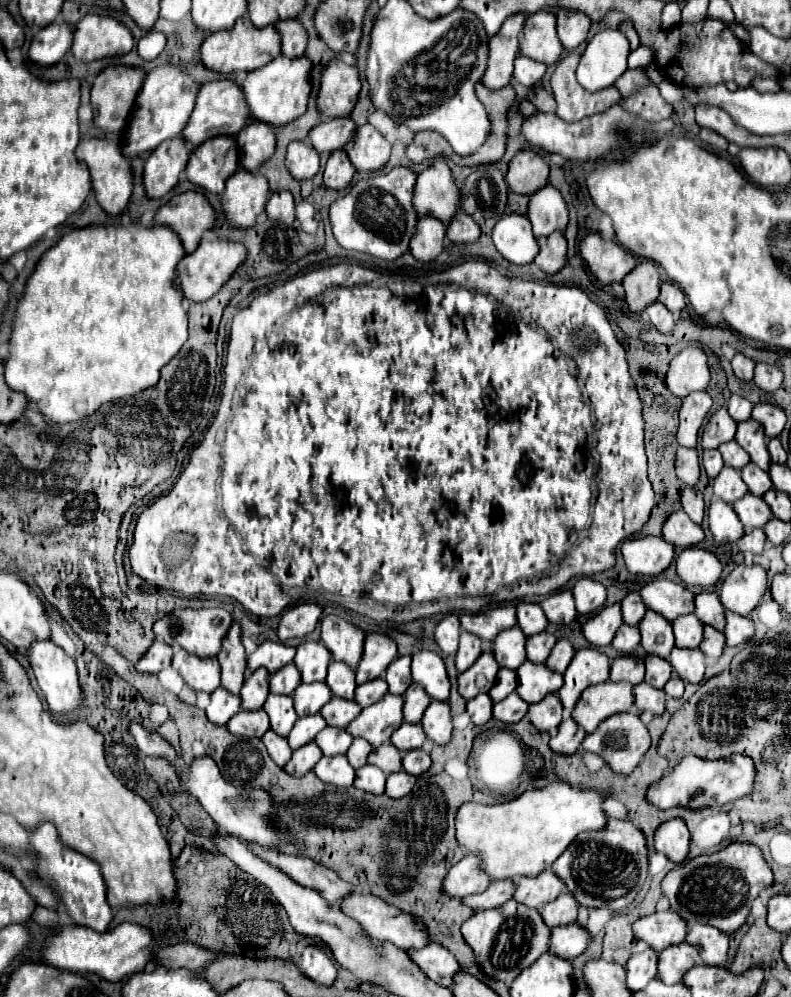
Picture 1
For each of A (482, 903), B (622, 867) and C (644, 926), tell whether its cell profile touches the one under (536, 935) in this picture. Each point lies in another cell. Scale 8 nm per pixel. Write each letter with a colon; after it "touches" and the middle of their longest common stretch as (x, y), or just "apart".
A: touches (493, 907)
B: apart
C: apart

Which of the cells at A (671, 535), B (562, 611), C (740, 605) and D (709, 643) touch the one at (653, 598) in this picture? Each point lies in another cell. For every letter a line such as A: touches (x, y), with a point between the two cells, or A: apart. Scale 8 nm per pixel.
A: apart
B: apart
C: apart
D: apart

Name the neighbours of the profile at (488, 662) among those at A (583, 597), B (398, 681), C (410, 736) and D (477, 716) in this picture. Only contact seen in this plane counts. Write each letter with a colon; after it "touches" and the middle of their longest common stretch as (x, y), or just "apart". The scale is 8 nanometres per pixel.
A: apart
B: apart
C: apart
D: touches (476, 695)

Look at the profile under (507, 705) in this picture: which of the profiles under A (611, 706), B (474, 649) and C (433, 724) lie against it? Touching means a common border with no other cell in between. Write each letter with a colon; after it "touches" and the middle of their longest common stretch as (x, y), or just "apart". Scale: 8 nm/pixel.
A: apart
B: apart
C: apart

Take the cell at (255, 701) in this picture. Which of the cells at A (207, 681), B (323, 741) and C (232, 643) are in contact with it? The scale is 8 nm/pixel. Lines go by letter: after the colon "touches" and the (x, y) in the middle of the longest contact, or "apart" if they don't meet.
A: apart
B: apart
C: touches (242, 683)

